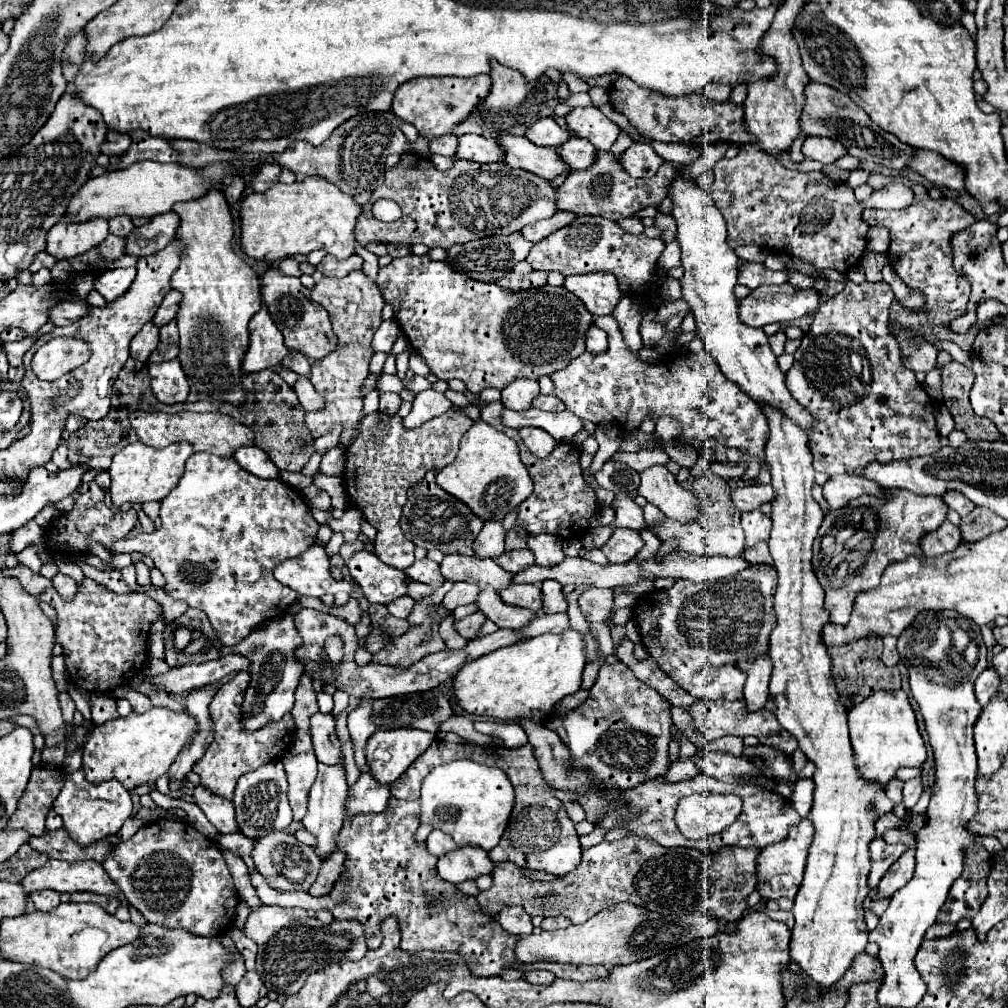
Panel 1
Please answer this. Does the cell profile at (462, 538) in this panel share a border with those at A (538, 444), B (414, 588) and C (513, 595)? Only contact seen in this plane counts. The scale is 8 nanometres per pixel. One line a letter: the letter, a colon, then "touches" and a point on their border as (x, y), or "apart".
A: apart
B: apart
C: apart

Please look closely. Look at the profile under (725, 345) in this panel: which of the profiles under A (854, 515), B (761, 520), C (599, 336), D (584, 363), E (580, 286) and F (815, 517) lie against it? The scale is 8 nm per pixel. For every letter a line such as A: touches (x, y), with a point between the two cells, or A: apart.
A: apart
B: apart
C: apart
D: touches (730, 379)
E: apart
F: touches (786, 418)

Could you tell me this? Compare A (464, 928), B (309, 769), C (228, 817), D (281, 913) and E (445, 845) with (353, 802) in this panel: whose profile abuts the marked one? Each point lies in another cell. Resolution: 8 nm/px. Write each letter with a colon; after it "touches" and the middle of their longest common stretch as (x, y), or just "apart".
A: touches (375, 812)
B: apart
C: apart
D: apart
E: apart

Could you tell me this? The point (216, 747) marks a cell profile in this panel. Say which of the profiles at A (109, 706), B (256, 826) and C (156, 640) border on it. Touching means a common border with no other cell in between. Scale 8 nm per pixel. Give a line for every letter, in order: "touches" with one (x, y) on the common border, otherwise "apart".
A: apart
B: touches (249, 772)
C: apart

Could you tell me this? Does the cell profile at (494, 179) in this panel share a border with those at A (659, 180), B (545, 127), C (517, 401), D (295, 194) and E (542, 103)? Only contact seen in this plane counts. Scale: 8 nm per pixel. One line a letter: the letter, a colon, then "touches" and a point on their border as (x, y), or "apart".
A: touches (554, 200)
B: apart
C: apart
D: touches (356, 223)
E: apart

